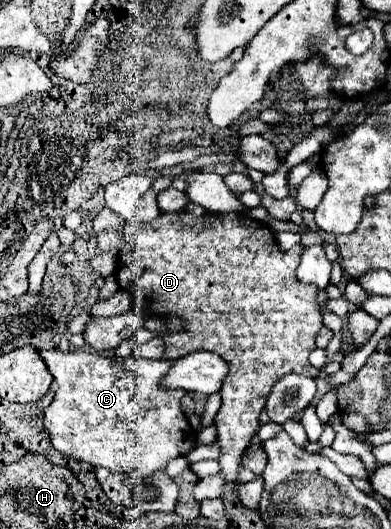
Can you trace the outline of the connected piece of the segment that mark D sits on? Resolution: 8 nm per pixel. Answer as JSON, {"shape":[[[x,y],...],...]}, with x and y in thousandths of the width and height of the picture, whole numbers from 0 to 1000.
{"shape":[[[437,401],[437,405],[407,405],[391,420],[381,423],[361,423],[355,431],[345,431],[345,457],[330,473],[315,476],[320,469],[320,442],[330,439],[330,427],[320,423],[309,435],[274,435],[274,439],[258,439],[248,442],[248,461],[258,473],[289,473],[299,469],[299,484],[304,473],[304,499],[299,491],[297,514],[289,514],[302,529],[302,537],[309,546],[325,548],[335,560],[340,560],[340,575],[350,582],[366,582],[366,586],[381,586],[386,594],[402,594],[402,597],[448,597],[448,601],[463,601],[473,612],[458,628],[432,628],[417,635],[417,647],[422,647],[422,669],[412,673],[417,679],[458,679],[478,669],[501,664],[535,664],[555,673],[565,673],[581,692],[586,692],[586,707],[575,711],[570,726],[565,726],[565,771],[550,786],[550,805],[555,805],[555,836],[565,843],[565,862],[560,862],[560,877],[565,877],[565,892],[575,896],[575,907],[581,915],[601,919],[606,915],[606,892],[616,885],[616,862],[627,854],[627,847],[642,839],[642,832],[652,828],[652,809],[662,805],[662,783],[668,775],[678,771],[678,756],[683,749],[693,745],[693,733],[703,730],[703,722],[729,711],[729,707],[775,707],[775,711],[790,711],[790,715],[811,715],[816,711],[816,699],[806,692],[790,688],[790,669],[795,662],[806,662],[806,639],[816,631],[816,624],[826,620],[826,597],[811,582],[811,571],[806,571],[806,556],[811,556],[811,541],[790,541],[790,537],[775,537],[770,529],[760,529],[754,522],[754,510],[770,495],[770,480],[775,480],[775,465],[770,461],[754,461],[744,473],[719,473],[714,461],[703,457],[703,442],[678,427],[678,423],[657,423],[657,416],[637,412],[637,408],[606,408],[606,405],[524,405],[524,408],[494,408],[494,405],[478,405],[478,401]]]}

